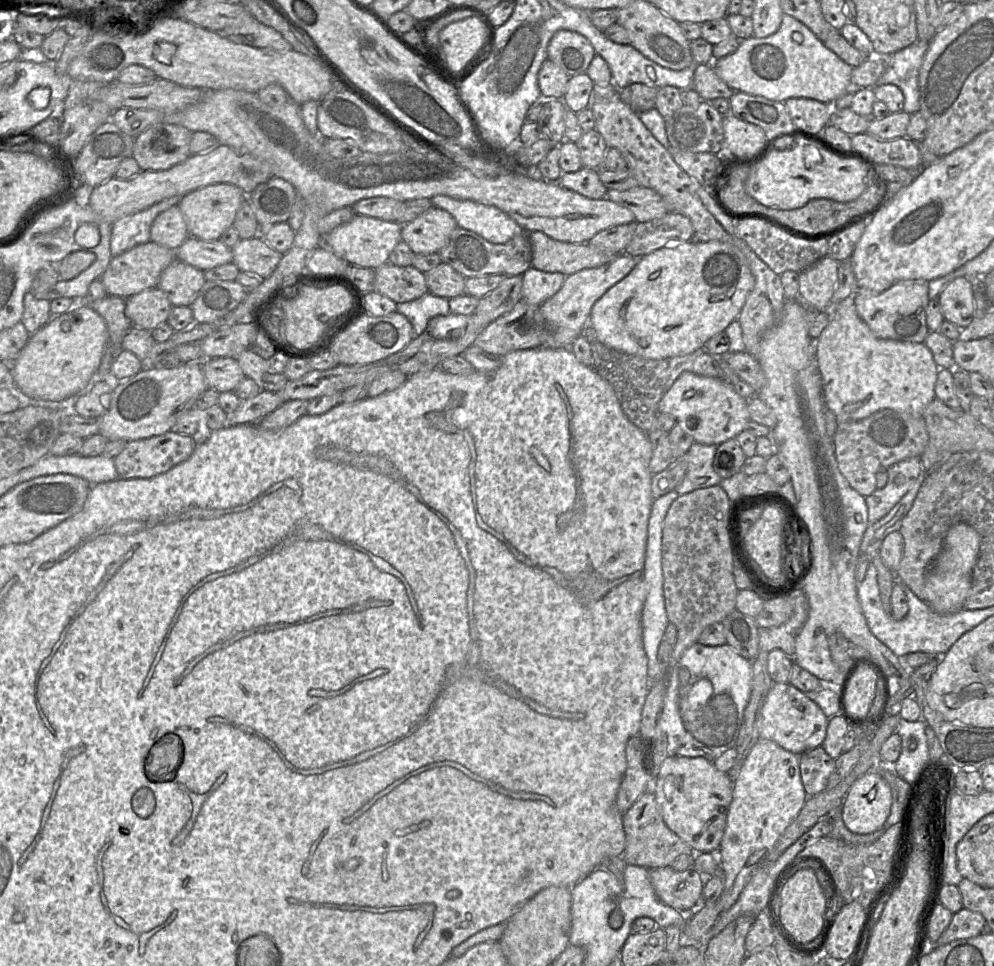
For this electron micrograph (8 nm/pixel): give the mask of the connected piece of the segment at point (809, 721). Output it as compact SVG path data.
M774 683L761 709L759 738L771 740L782 748L801 755L822 746L829 718L821 708L790 683Z

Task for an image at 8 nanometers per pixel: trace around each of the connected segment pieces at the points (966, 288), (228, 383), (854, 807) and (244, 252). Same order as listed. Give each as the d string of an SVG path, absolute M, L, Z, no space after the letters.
M958 277L950 282L938 299L946 321L966 329L975 319L973 288L965 277Z
M232 357L209 358L201 361L207 388L230 392L245 377L238 361Z
M869 771L850 787L841 805L846 828L856 834L881 829L892 805L891 788L879 772Z
M260 235L240 239L231 251L232 263L241 272L254 274L261 279L269 277L275 271L282 257Z

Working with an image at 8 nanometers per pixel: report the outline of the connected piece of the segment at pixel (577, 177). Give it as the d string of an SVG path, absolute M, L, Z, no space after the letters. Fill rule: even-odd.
M582 167L577 172L563 173L558 183L590 199L606 197L608 189L599 178L598 169Z

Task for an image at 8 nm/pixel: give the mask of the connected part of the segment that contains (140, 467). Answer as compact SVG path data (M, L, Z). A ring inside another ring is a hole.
M170 430L161 435L128 441L122 452L113 459L119 478L151 478L187 460L195 450L197 443L198 440L194 437Z

